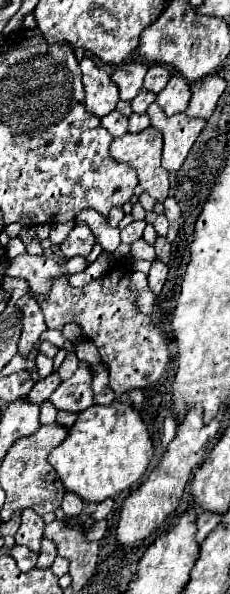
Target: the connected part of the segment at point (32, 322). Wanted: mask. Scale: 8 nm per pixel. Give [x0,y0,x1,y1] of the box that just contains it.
[19,298,47,356]

